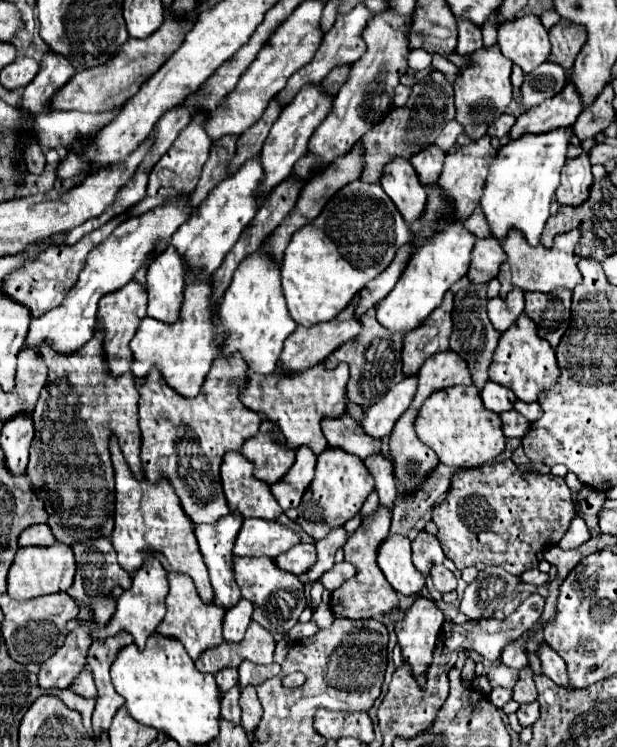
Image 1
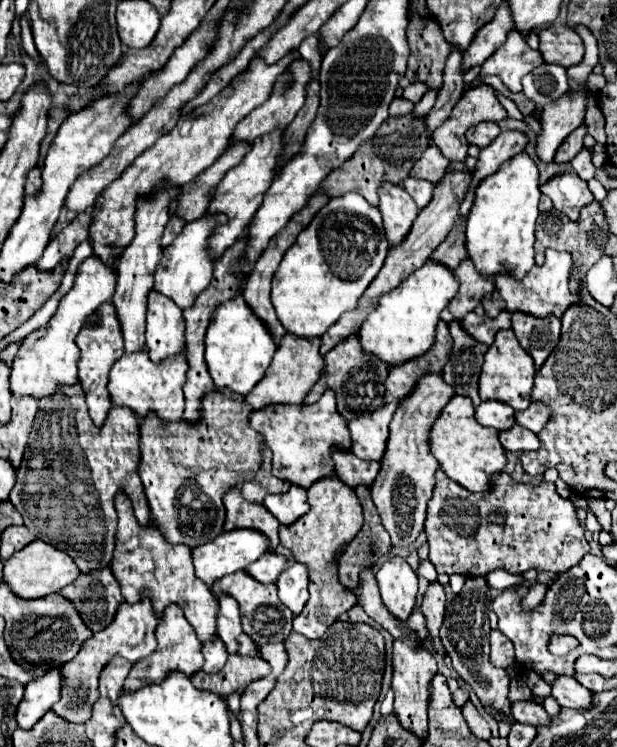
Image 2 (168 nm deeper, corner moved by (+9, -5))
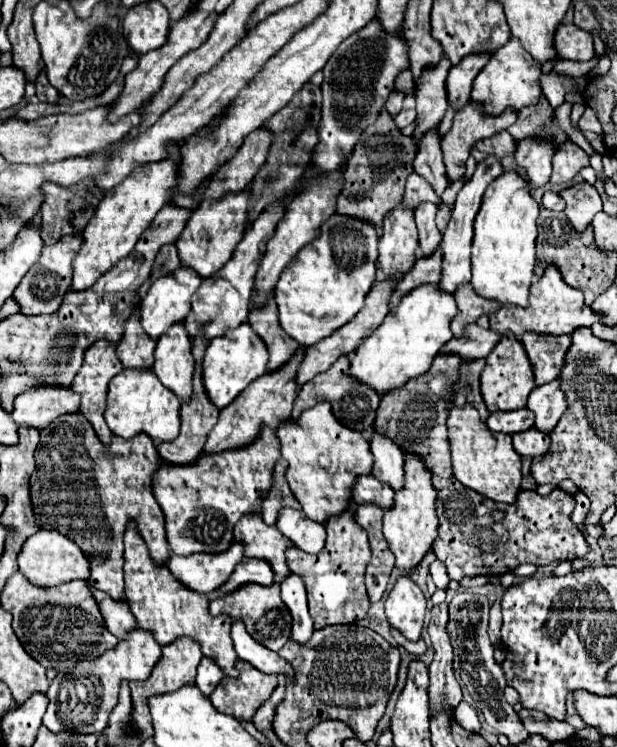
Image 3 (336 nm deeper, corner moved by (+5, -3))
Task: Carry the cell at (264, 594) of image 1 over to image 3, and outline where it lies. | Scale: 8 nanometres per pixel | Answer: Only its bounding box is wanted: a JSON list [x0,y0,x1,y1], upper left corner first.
[209,584,291,650]

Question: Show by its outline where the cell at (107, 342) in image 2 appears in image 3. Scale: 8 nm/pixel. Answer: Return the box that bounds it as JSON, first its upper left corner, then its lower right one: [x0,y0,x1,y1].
[73,340,123,444]

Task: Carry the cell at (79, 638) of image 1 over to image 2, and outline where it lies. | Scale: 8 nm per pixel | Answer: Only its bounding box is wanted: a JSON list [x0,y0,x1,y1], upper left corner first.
[17,668,61,730]

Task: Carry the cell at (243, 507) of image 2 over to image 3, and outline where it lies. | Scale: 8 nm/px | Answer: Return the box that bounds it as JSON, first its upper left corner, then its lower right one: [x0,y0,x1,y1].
[233,514,291,582]

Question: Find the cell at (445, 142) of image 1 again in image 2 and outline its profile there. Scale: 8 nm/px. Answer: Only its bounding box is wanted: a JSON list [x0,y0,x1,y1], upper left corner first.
[411,144,449,186]

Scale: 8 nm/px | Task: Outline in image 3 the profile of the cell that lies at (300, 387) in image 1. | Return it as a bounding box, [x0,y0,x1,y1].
[275,402,373,524]

